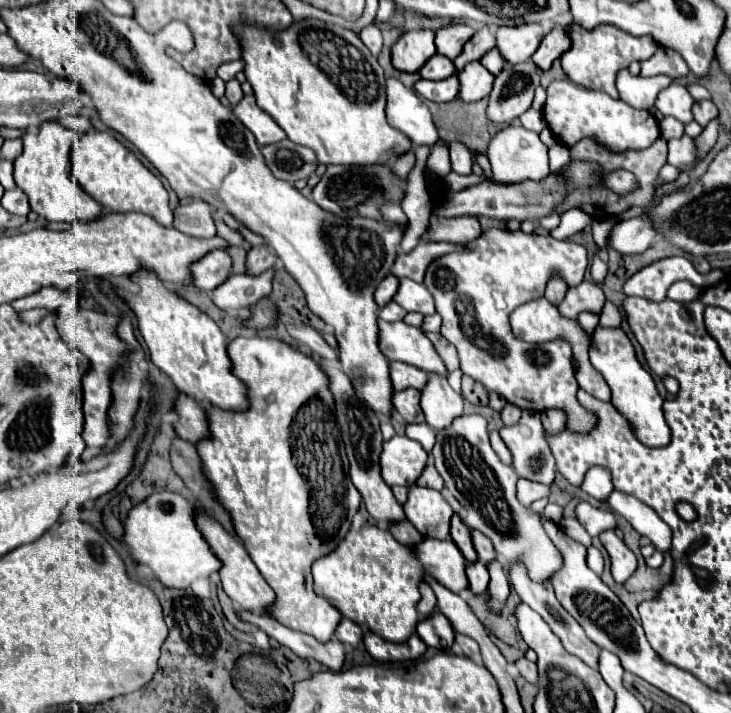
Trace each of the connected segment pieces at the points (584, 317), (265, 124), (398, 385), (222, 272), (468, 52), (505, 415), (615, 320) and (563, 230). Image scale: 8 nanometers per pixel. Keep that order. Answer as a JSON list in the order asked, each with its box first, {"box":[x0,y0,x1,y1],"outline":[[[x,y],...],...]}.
[{"box":[578,312,599,333],"outline":[[[582,312],[578,316],[578,321],[585,331],[588,331],[588,333],[593,333],[595,327],[599,323],[599,317],[599,315],[591,312]]]},{"box":[234,95,286,145],"outline":[[[246,95],[236,107],[234,107],[234,115],[254,133],[258,145],[270,145],[270,143],[278,143],[286,137],[286,133],[278,127],[278,123],[256,105],[254,95]]]},{"box":[390,361,428,391],"outline":[[[402,361],[390,363],[390,379],[392,379],[394,391],[404,391],[408,387],[422,389],[426,383],[426,377],[428,377],[426,371],[418,367],[410,367],[408,363],[402,363]]]},{"box":[190,249,232,291],"outline":[[[214,249],[214,251],[206,253],[202,259],[194,261],[190,265],[194,287],[202,289],[202,291],[212,291],[214,287],[218,287],[220,283],[226,281],[230,265],[232,265],[232,261],[226,251]]]},{"box":[454,27,494,75],"outline":[[[480,27],[464,45],[462,53],[454,59],[454,67],[456,67],[456,75],[462,71],[462,67],[466,67],[466,63],[472,61],[480,61],[484,53],[488,53],[494,47],[494,33],[488,27]]]},{"box":[500,403,522,425],"outline":[[[510,403],[500,411],[500,419],[504,421],[504,425],[516,425],[518,419],[520,419],[520,415],[522,415],[522,411],[518,407],[510,405]]]},{"box":[600,303,622,327],"outline":[[[606,303],[606,311],[600,317],[600,327],[620,327],[622,321],[622,309],[618,305]]]},{"box":[550,209,594,239],"outline":[[[568,209],[560,217],[562,217],[562,223],[550,233],[554,239],[568,239],[570,235],[580,233],[584,227],[592,225],[592,221],[594,221],[588,213],[578,211],[578,209]]]}]

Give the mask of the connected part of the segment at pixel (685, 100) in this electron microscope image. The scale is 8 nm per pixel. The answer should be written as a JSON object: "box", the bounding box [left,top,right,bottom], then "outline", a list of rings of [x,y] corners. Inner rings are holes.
{"box":[656,83,694,125],"outline":[[[672,83],[670,87],[666,87],[664,91],[658,93],[656,109],[662,115],[676,117],[678,121],[682,121],[686,125],[692,121],[692,103],[694,103],[694,99],[686,91],[686,87],[680,83]]]}

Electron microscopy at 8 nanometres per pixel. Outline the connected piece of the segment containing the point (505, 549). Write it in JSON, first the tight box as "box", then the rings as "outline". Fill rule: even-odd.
{"box":[432,415,562,569],"outline":[[[460,415],[458,419],[454,419],[454,423],[450,423],[450,427],[436,431],[432,457],[438,473],[444,479],[446,489],[464,507],[466,525],[472,529],[480,529],[492,541],[496,553],[506,559],[506,563],[522,559],[526,569],[536,569],[536,565],[528,565],[526,557],[520,553],[522,549],[532,547],[532,557],[540,559],[540,569],[562,567],[562,557],[544,533],[540,515],[532,513],[516,499],[518,473],[512,467],[502,465],[492,451],[486,431],[486,419],[482,415]]]}

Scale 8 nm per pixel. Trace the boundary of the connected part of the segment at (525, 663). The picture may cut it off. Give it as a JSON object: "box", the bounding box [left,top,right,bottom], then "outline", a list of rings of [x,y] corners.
{"box":[516,657,538,683],"outline":[[[524,657],[524,659],[520,659],[520,661],[516,663],[516,667],[518,667],[520,675],[522,675],[528,683],[536,683],[536,681],[538,681],[538,665],[536,665],[536,663],[532,663],[532,661],[528,661],[528,659]]]}

